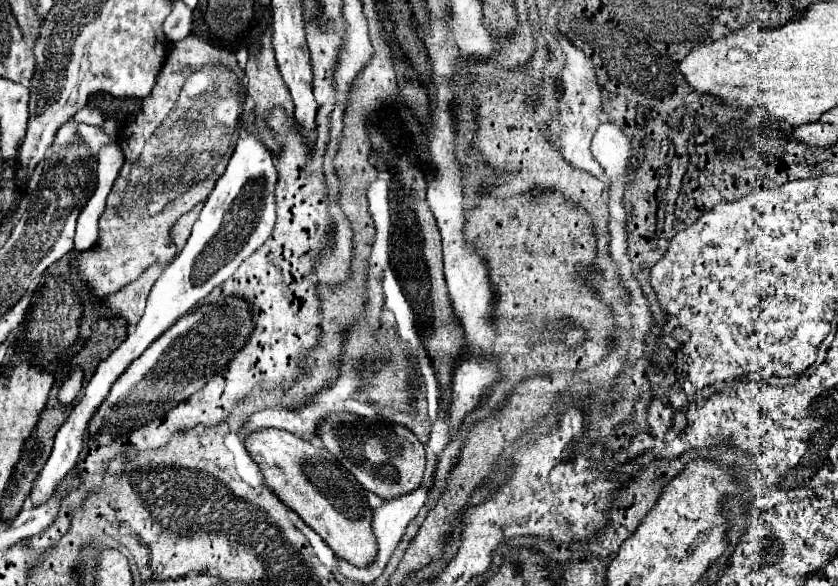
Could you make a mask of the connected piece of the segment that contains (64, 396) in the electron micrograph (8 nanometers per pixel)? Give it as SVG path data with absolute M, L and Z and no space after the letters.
M74 368L70 372L70 380L66 380L64 386L60 388L58 400L64 402L64 404L70 404L76 398L76 394L80 392L80 388L82 388L82 370L80 368Z

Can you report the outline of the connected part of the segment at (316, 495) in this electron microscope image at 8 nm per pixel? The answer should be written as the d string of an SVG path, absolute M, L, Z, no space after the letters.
M262 428L246 436L246 450L260 466L264 484L320 534L336 556L346 558L354 566L368 566L374 560L376 540L370 528L372 510L366 502L364 488L326 448L286 430Z

